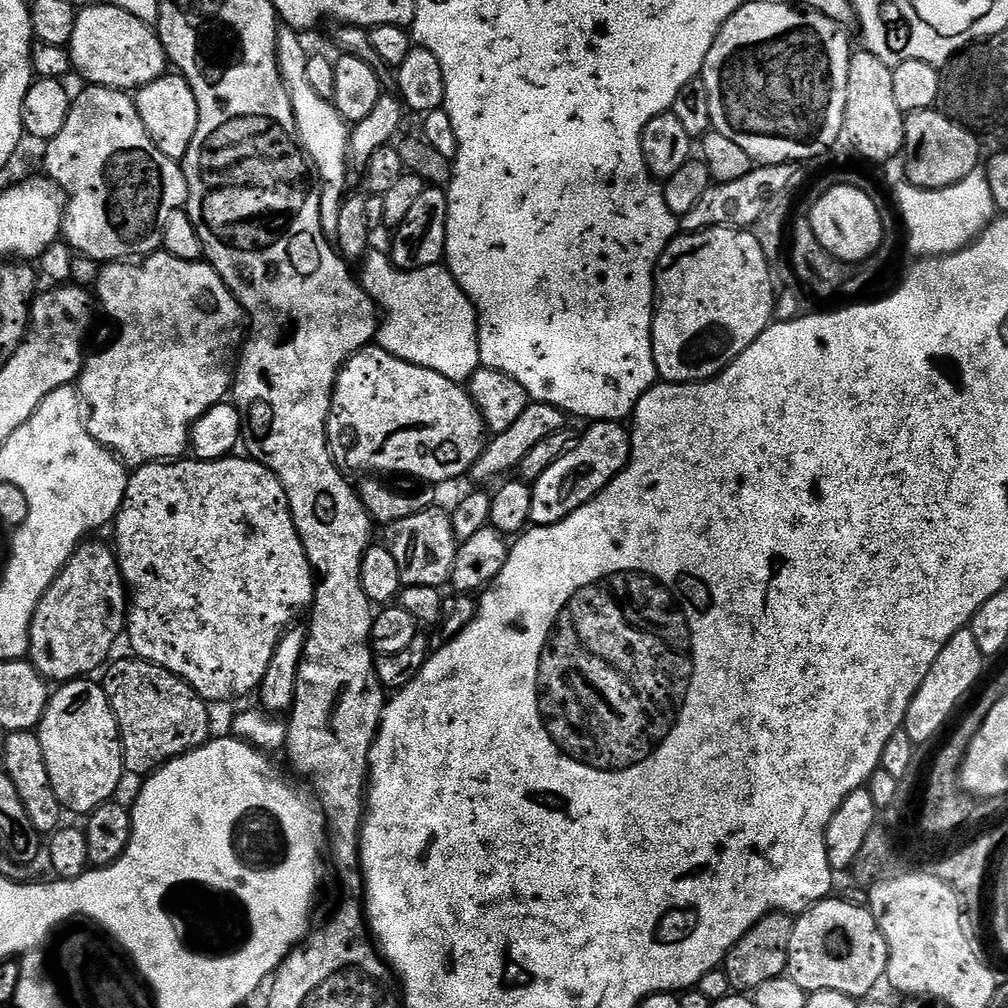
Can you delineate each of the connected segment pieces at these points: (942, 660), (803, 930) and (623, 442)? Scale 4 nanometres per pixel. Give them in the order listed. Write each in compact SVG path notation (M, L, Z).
M971 627L963 628L954 634L954 638L950 638L950 642L946 642L946 646L942 646L942 654L938 654L934 666L930 666L930 674L926 674L922 686L914 694L902 725L916 745L924 746L927 740L934 739L943 730L944 723L951 718L960 699L976 683L981 683L980 675L984 672L984 664L986 657L982 650L978 650L978 642L974 639Z
M829 898L819 900L795 917L786 976L807 994L838 990L838 994L868 998L875 993L872 991L876 983L885 979L887 971L886 938L867 907Z
M601 420L589 423L581 436L579 433L572 447L532 485L530 514L533 525L557 524L564 520L574 510L589 504L627 466L632 455L632 437L629 429L624 427L620 422Z

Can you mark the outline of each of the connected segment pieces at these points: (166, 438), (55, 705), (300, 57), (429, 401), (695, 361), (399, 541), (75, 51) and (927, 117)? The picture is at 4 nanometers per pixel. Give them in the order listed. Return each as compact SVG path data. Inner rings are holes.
M163 250L143 257L139 262L108 262L101 268L104 269L100 272L100 281L96 284L94 296L99 307L101 309L104 307L116 319L120 333L117 334L116 341L105 352L100 352L97 356L92 357L89 355L83 361L83 368L78 379L78 391L83 407L86 409L88 432L101 446L107 448L125 465L131 466L133 469L142 468L146 464L175 461L189 451L194 422L198 422L198 418L202 418L202 414L206 414L206 410L221 403L229 395L234 383L233 372L238 360L238 341L242 336L240 303L234 298L234 294L226 286L226 282L222 282L220 275L213 270L211 264L174 258Z
M81 678L61 683L57 687L60 689L51 693L38 729L42 754L46 754L46 770L50 770L50 786L58 794L61 809L81 814L109 803L120 788L120 779L126 776L116 715L103 687L94 681Z
M281 27L276 33L276 57L278 70L282 74L282 82L290 94L290 106L294 108L294 122L298 130L300 144L304 153L318 177L318 191L320 193L320 221L325 236L334 238L338 234L338 210L342 210L348 188L348 168L350 157L348 154L348 138L350 135L349 121L342 118L333 101L321 98L310 86L306 75L306 62L309 49L304 49L301 33L293 28Z
M369 346L355 352L340 373L336 375L336 384L332 387L332 405L328 411L328 448L332 452L332 459L340 465L341 469L352 472L364 472L360 474L380 474L376 472L401 472L404 476L417 476L429 485L444 484L447 480L456 480L459 476L467 477L471 473L474 462L482 454L486 443L486 429L484 420L480 417L480 411L468 395L467 387L454 383L450 378L438 374L434 370L426 370L417 364L406 362L402 358L392 356L379 346Z
M708 228L705 232L680 234L671 240L656 266L656 303L652 309L652 353L659 379L669 384L698 384L712 380L719 372L730 367L738 358L738 354L742 354L742 350L746 350L746 346L750 346L750 342L754 342L754 338L758 338L758 334L762 334L769 324L773 323L772 309L776 307L777 293L772 292L772 268L773 265L766 258L766 254L762 254L762 246L758 246L758 238L750 230Z
M440 507L427 508L418 514L410 514L410 518L402 518L402 522L387 525L386 547L390 554L394 554L398 574L402 574L403 587L430 586L443 589L451 581L458 541L449 509Z
M98 2L77 11L74 30L66 46L70 64L88 79L89 85L98 88L135 90L165 75L169 67L168 55L159 35L151 24L126 14L110 2Z
M932 108L907 113L904 122L903 179L919 188L938 190L962 182L966 174L977 171L980 144L977 133L956 124L949 116Z

